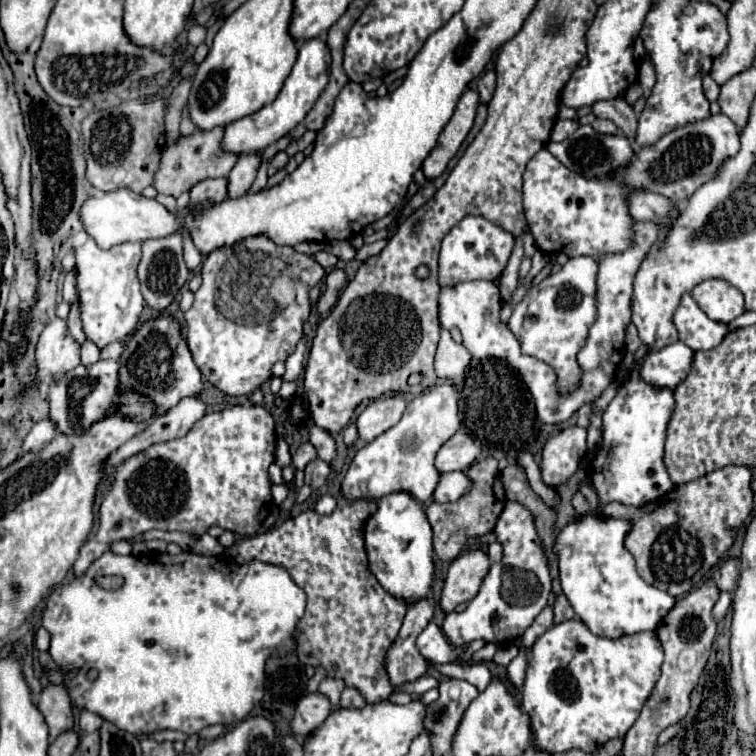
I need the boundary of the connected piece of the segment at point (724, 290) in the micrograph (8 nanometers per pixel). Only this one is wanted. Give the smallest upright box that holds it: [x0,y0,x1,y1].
[692,280,744,324]

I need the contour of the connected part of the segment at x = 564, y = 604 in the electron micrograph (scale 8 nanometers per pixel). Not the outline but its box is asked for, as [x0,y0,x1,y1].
[553,594,575,624]

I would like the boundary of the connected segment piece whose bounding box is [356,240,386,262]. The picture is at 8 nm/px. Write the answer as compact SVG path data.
M378 240L374 244L364 244L362 248L356 250L356 260L362 260L362 262L368 260L370 256L376 256L384 246L386 246L386 240Z

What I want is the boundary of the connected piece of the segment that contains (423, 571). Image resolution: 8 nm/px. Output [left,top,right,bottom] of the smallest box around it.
[364,494,432,606]

